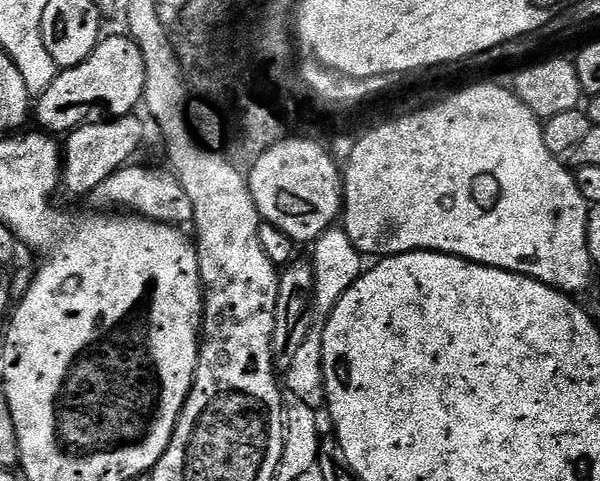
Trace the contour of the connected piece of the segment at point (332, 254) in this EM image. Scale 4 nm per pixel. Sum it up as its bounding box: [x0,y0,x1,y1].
[282,226,366,410]

